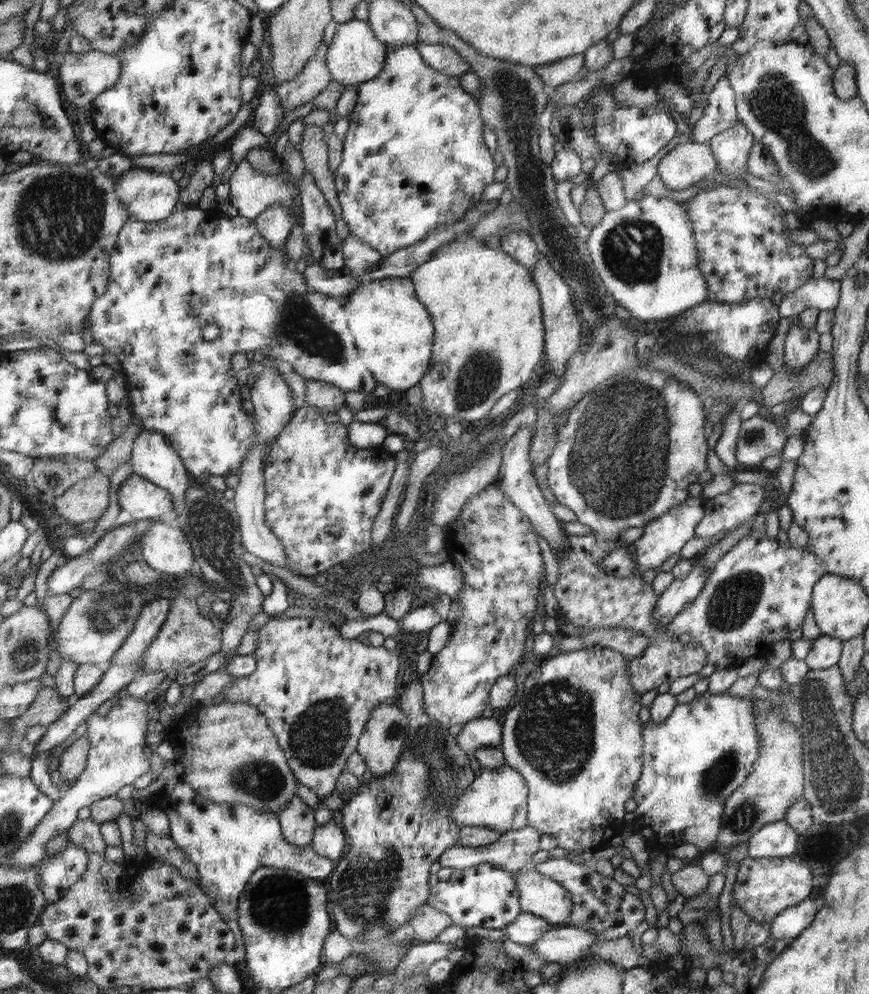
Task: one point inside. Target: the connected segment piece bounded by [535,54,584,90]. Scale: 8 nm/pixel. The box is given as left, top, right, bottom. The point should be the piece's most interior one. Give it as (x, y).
(557, 73)

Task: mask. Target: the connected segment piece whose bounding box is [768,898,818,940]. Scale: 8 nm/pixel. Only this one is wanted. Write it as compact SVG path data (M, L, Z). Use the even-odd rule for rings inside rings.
M807 898L799 905L791 906L790 909L784 909L774 921L768 923L770 937L776 940L795 939L804 929L812 924L818 912L814 905L814 899Z

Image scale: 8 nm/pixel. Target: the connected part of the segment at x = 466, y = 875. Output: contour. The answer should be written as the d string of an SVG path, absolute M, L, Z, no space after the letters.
M479 864L464 870L454 869L449 880L438 881L431 886L431 898L427 904L448 914L452 924L456 926L504 930L505 926L512 924L523 912L518 893L519 887L514 882L513 874L491 864Z

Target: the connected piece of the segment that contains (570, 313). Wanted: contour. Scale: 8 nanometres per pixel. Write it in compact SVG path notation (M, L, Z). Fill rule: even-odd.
M541 255L537 260L531 276L536 283L536 289L540 292L540 302L542 302L542 316L544 316L544 326L546 326L546 358L550 361L552 378L558 377L560 381L566 377L567 366L574 352L580 348L580 318L578 318L577 306L572 302L572 288L567 281L559 274L548 261Z

